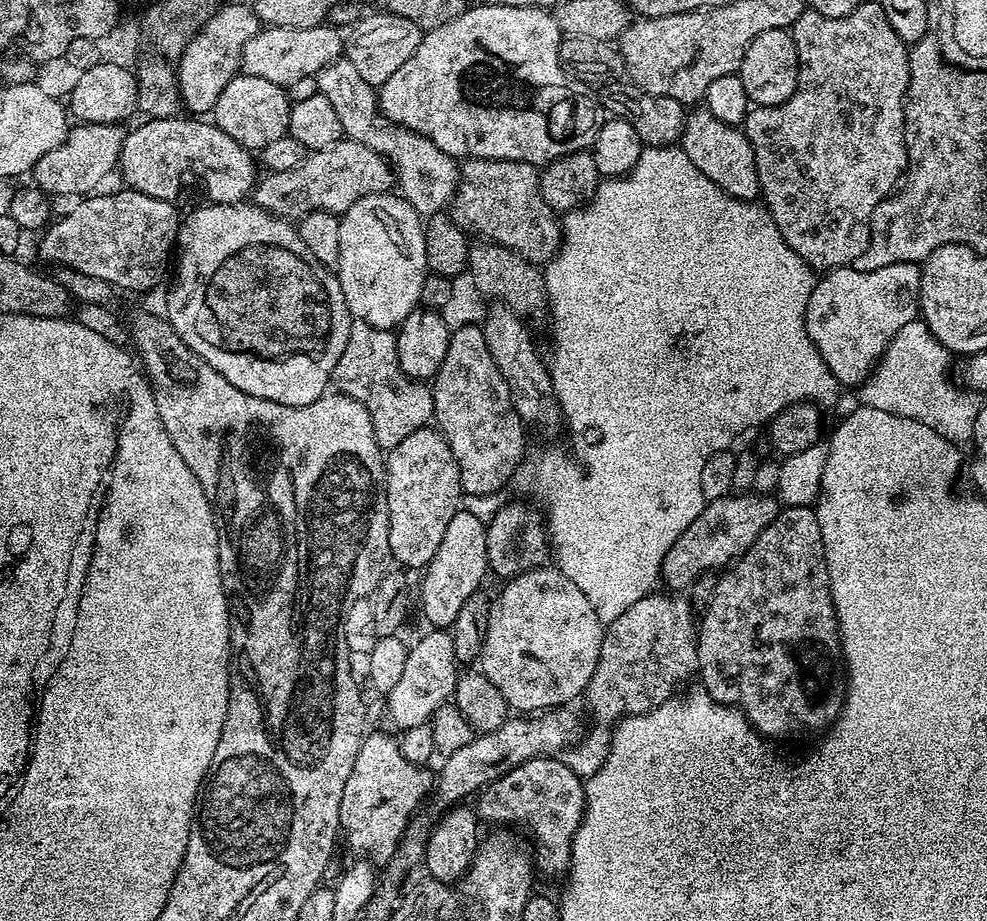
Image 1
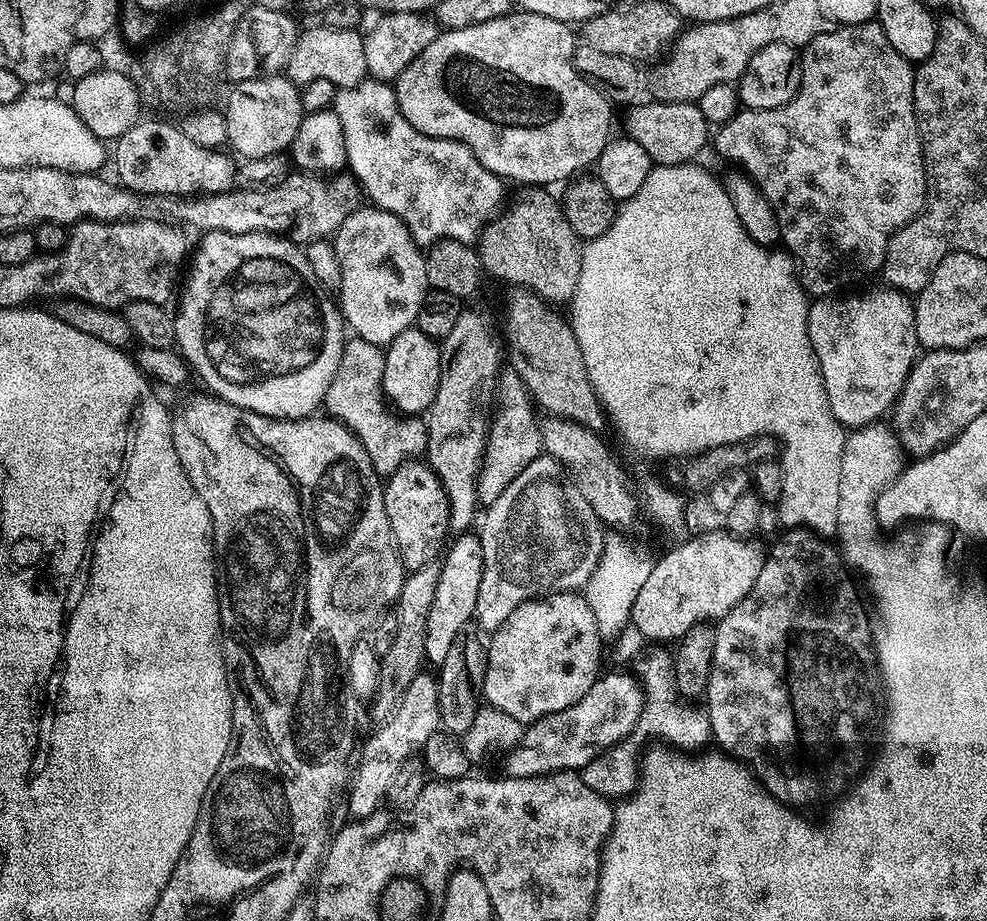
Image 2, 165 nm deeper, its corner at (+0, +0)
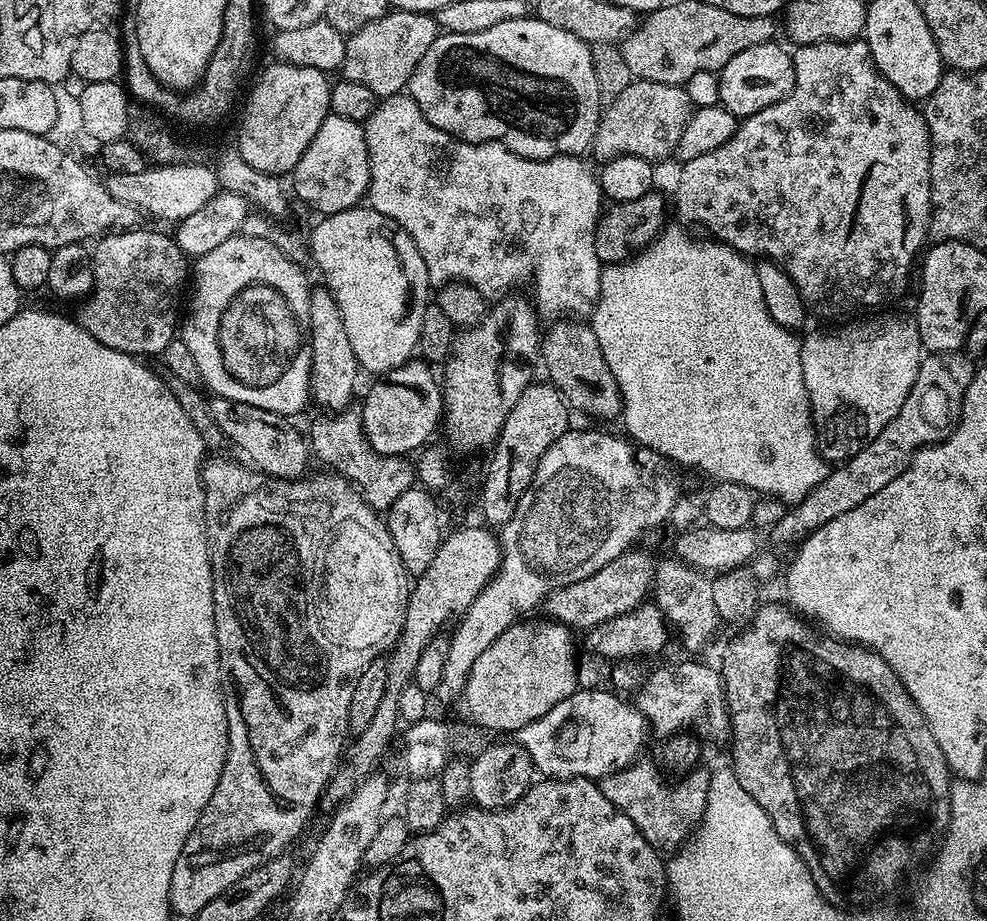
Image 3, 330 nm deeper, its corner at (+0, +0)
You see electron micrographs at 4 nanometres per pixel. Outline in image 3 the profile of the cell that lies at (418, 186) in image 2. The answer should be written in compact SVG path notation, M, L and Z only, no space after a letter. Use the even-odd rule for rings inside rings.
M407 94L383 97L370 114L370 118L363 121L363 125L366 134L366 150L370 154L367 203L374 210L378 210L378 214L386 214L386 218L398 222L398 226L402 226L402 230L410 234L410 238L422 254L422 262L426 262L429 285L443 286L459 282L470 285L474 290L481 292L485 298L503 298L513 290L520 290L523 284L536 284L532 288L531 299L534 301L537 317L541 321L555 322L569 318L591 317L600 297L602 271L602 265L596 253L596 223L600 221L602 215L602 207L600 208L602 193L595 167L592 169L579 155L551 156L548 160L531 160L514 154L497 140L487 140L481 144L460 140L456 136L451 136L449 132L438 130L438 126L430 123L426 114L422 114L422 110Z

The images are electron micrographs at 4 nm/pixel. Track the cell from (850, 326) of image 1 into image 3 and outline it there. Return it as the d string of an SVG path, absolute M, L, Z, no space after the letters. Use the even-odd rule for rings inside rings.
M911 315L880 316L861 324L848 324L837 332L812 332L800 342L800 365L812 407L816 449L829 462L845 462L859 454L902 408L914 386L922 359L918 326Z

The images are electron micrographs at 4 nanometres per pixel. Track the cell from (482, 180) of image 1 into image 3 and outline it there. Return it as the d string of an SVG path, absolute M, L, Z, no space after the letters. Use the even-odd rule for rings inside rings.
M576 318L557 320L542 336L542 368L548 371L547 379L562 393L569 409L585 412L596 420L612 420L621 415L624 403L606 358L602 358L602 346L594 334L591 323Z

